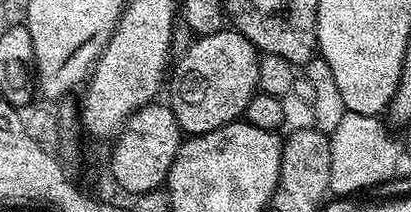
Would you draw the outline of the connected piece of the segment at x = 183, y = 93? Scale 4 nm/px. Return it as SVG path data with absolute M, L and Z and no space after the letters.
M231 28L213 34L201 34L192 41L196 42L190 43L185 48L184 55L177 62L175 59L170 70L170 81L166 86L166 90L172 93L170 105L174 116L178 120L181 131L188 136L214 132L226 124L237 121L243 115L246 104L250 104L252 97L258 93L258 64L261 60L256 46L250 44L246 36Z

